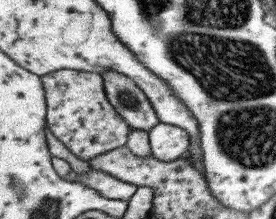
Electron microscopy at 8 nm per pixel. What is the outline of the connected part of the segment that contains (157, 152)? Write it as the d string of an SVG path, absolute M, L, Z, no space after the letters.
M159 122L149 131L152 155L161 161L175 161L192 147L191 136L181 126Z

